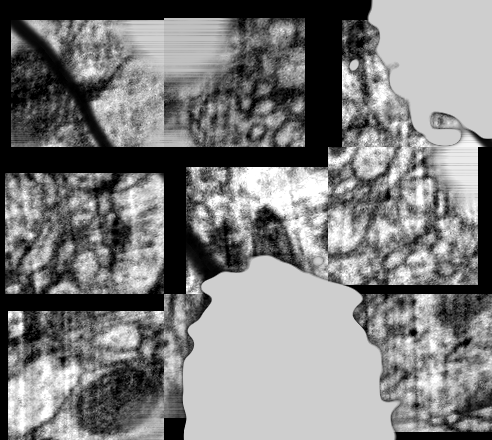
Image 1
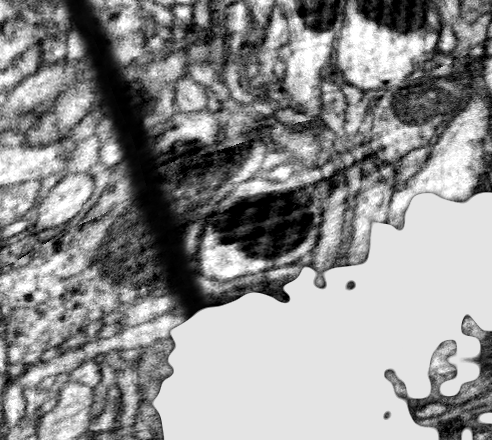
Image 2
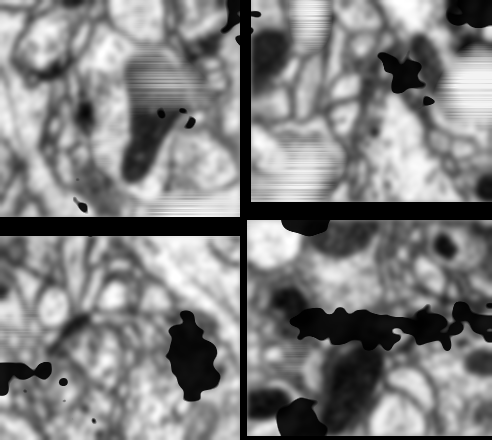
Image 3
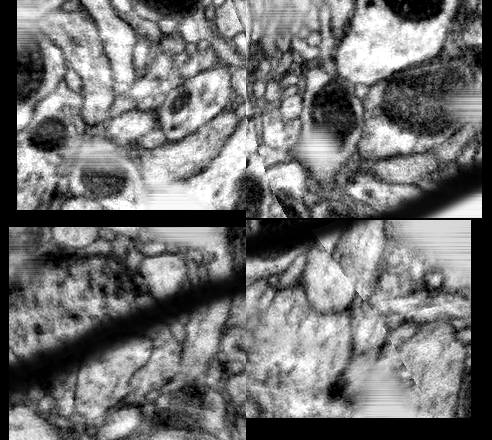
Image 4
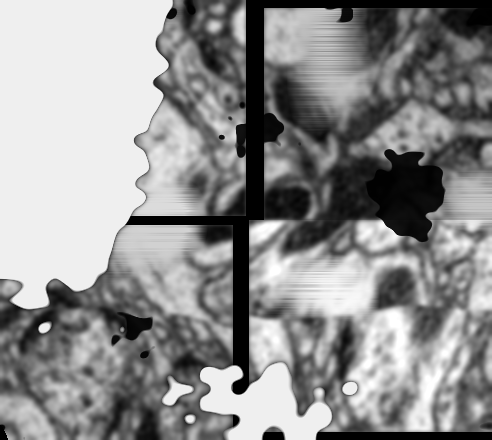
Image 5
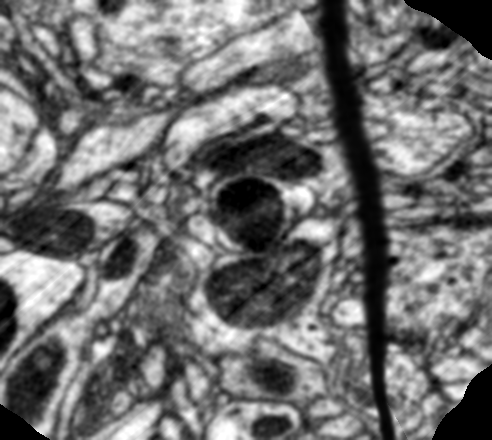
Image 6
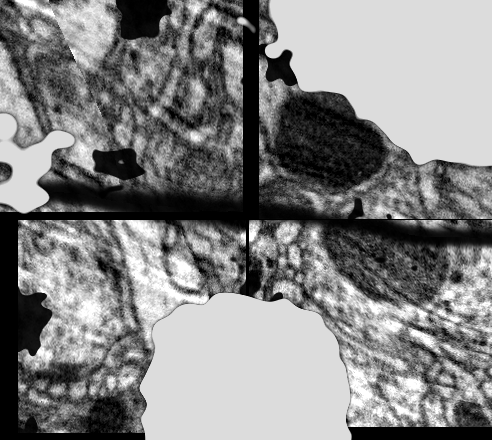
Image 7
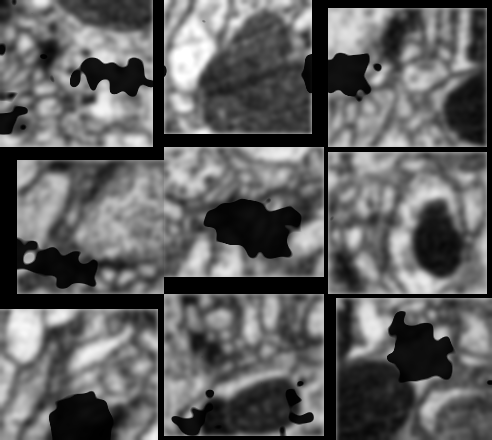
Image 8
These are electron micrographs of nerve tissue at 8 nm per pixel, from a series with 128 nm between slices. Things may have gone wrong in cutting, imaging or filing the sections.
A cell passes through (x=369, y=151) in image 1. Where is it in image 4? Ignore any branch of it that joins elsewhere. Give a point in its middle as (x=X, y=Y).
(x=72, y=231)

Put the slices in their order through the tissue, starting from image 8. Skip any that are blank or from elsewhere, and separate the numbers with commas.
8, 7, 2, 6, 4, 5, 3, 1

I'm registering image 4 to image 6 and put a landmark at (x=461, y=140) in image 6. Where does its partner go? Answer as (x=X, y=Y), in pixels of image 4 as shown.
(x=85, y=395)

